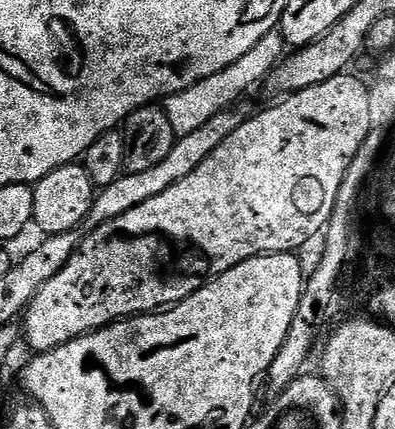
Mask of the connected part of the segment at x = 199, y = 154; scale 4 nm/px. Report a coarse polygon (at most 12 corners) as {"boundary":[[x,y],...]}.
{"boundary":[[245,111],[218,112],[179,135],[170,156],[147,172],[121,174],[97,193],[83,229],[154,200],[186,180]]}

